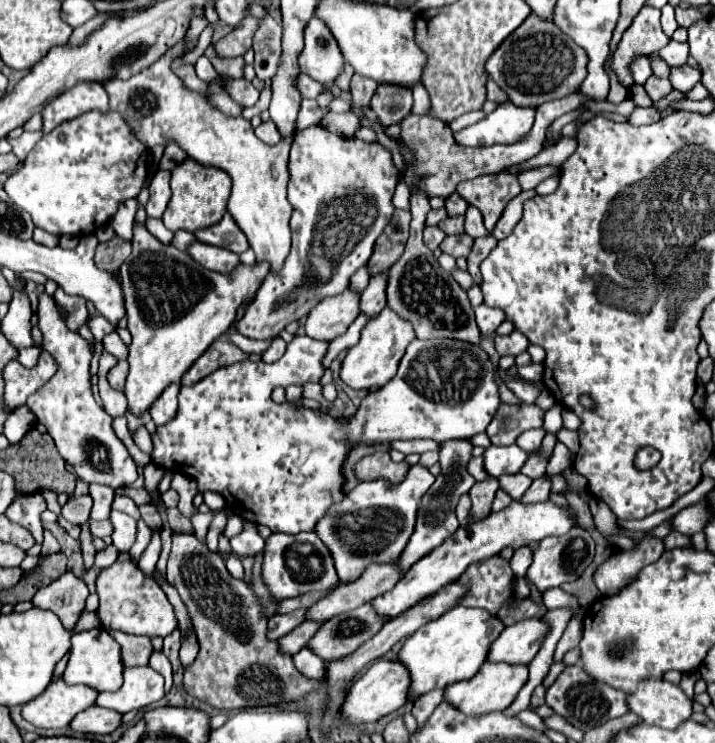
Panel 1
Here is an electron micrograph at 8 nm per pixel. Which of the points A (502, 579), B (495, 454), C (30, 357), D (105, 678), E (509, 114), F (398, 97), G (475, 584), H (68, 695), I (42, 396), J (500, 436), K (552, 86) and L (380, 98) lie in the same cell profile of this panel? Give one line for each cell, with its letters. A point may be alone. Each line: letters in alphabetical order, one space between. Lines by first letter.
A G
B
C
D
E
F L
H
I
J
K

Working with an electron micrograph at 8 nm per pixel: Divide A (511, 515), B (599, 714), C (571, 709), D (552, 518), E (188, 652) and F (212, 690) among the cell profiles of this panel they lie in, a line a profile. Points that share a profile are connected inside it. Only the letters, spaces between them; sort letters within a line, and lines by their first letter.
A D
B C
E
F

